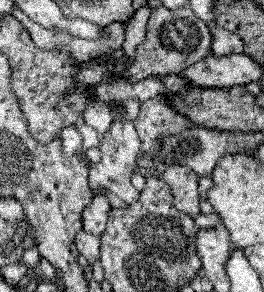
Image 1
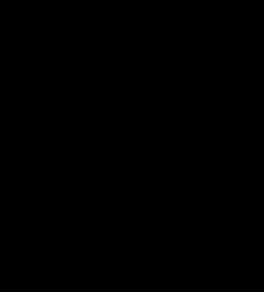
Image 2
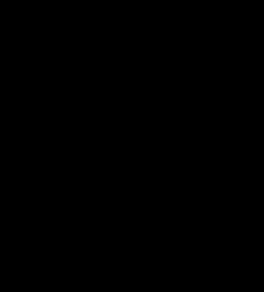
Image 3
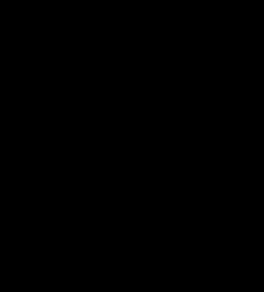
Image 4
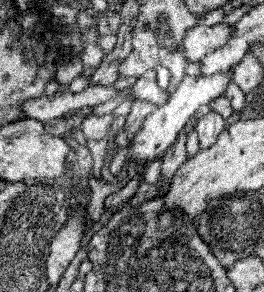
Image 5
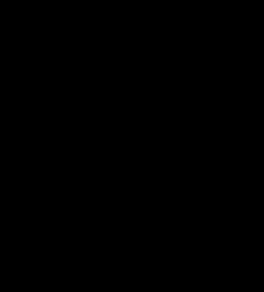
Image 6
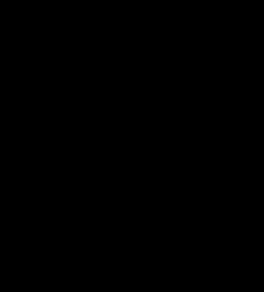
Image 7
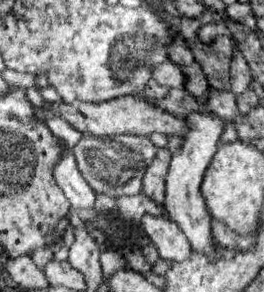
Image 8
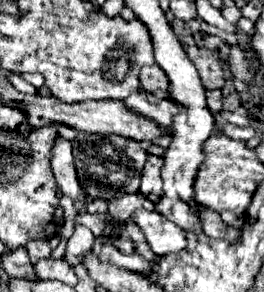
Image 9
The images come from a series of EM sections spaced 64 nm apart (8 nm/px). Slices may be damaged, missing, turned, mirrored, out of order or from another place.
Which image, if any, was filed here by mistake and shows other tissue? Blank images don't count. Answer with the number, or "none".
5

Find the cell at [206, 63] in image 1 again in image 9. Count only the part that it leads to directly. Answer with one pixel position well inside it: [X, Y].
[153, 79]

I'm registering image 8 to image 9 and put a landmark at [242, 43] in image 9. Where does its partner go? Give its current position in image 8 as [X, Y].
[250, 38]

